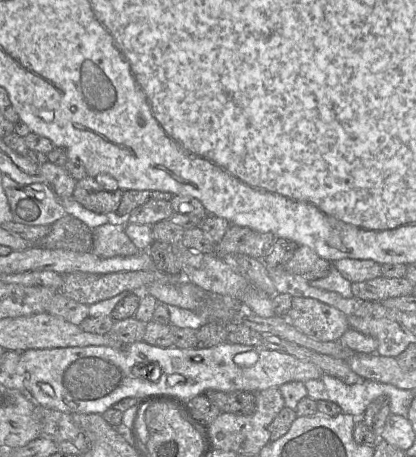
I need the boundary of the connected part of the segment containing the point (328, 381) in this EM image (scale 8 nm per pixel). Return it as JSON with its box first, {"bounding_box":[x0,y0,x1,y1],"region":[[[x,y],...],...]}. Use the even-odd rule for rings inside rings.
{"bounding_box":[304,373,394,419],"region":[[[325,373],[320,378],[308,380],[304,384],[309,398],[333,402],[340,407],[342,413],[358,419],[375,399],[380,396],[388,398],[384,391],[394,389],[390,384],[372,380],[348,385]]]}

